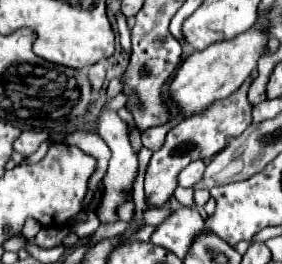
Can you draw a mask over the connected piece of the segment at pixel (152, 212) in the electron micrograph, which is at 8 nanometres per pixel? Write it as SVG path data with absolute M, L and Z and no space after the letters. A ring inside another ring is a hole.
M149 208L143 212L143 218L146 225L157 226L162 223L171 213L171 209Z

